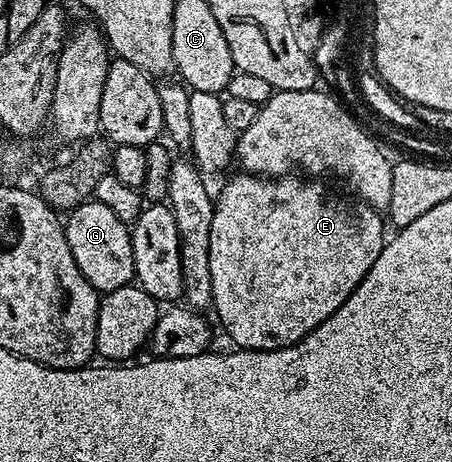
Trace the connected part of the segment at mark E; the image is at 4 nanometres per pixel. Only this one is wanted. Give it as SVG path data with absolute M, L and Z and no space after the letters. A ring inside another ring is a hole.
M241 175L242 177L234 177L222 189L222 194L217 194L214 203L214 214L212 215L212 231L210 232L210 242L208 243L208 271L212 271L212 297L214 303L212 313L218 316L218 321L222 324L222 329L235 342L233 343L239 349L283 349L289 345L294 345L297 341L303 341L308 334L316 327L320 327L320 323L324 323L324 319L328 319L328 315L332 315L344 303L344 299L348 299L348 295L352 295L352 291L356 291L356 287L364 279L364 275L368 275L368 271L372 267L372 263L376 263L376 259L380 255L384 244L384 236L382 237L382 221L384 225L384 217L379 210L374 209L371 205L366 204L361 199L353 199L354 201L337 201L334 197L326 194L326 189L321 185L321 180L307 179L302 175L287 175L285 177L259 177L257 175Z

